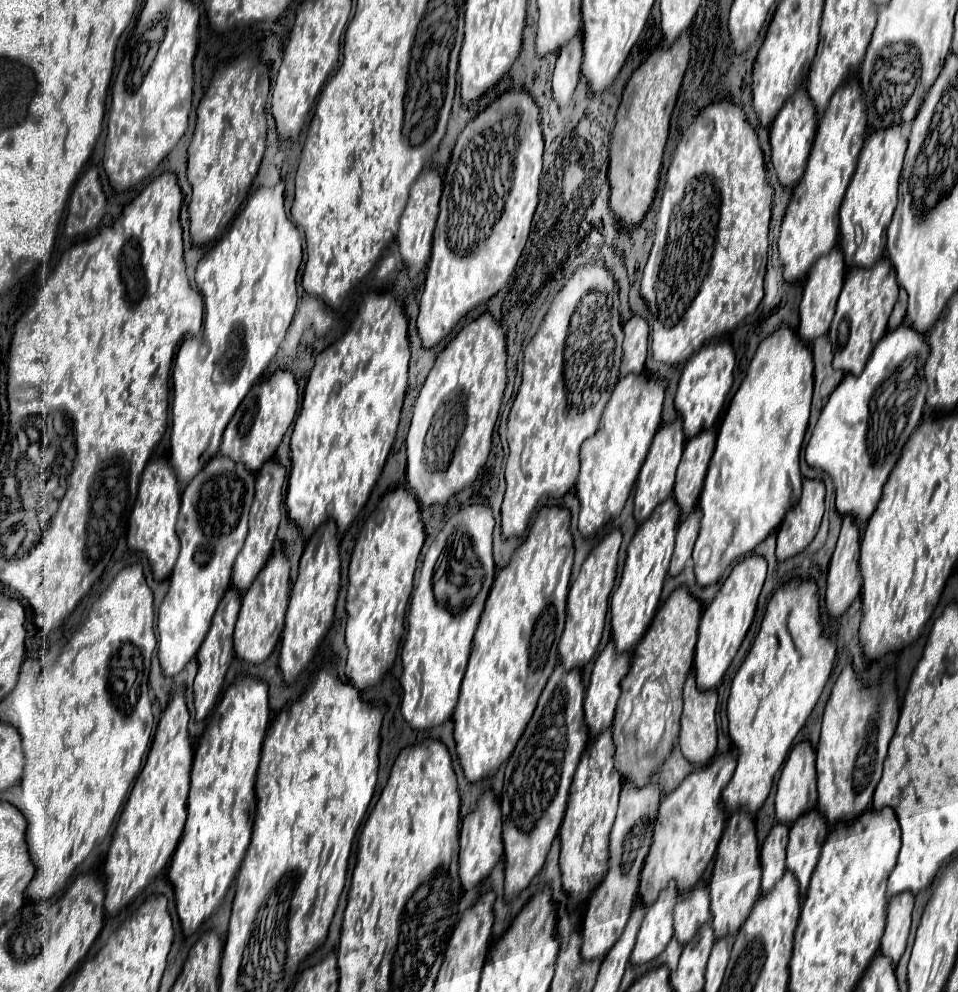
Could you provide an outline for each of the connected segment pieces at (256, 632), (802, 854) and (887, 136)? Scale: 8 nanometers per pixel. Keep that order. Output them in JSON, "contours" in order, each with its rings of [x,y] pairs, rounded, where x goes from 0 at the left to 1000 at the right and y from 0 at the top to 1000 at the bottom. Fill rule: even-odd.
{"contours":[[[[289,553],[279,570],[272,574],[260,596],[254,600],[249,624],[245,630],[245,658],[249,664],[258,668],[275,668],[283,656],[287,654],[295,630],[297,630],[297,616],[302,606],[302,564],[295,553]]],[[[853,816],[840,820],[826,832],[822,852],[822,876],[832,884],[836,902],[842,900],[844,886],[853,872],[863,840],[863,828]]],[[[938,126],[911,132],[901,146],[901,152],[899,152],[897,164],[895,164],[895,172],[886,184],[886,191],[884,191],[884,195],[888,197],[888,201],[892,205],[890,223],[895,223],[899,227],[903,239],[909,241],[911,263],[920,261],[924,255],[924,235],[926,235],[926,227],[928,227],[932,213],[934,213],[934,207],[936,207],[938,174],[943,168],[945,150],[947,150],[947,142],[941,136]]]]}

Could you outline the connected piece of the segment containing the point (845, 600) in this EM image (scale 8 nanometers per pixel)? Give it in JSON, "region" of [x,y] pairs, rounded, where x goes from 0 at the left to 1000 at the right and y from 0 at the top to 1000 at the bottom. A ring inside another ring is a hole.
{"region":[[[884,519],[880,523],[878,539],[865,568],[863,602],[861,602],[865,620],[878,622],[897,600],[899,600],[897,531],[892,529],[892,523]]]}

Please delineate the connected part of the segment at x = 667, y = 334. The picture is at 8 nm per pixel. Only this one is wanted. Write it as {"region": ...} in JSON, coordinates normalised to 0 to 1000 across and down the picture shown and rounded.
{"region":[[[759,100],[744,102],[742,106],[736,108],[734,120],[732,116],[728,122],[713,134],[703,162],[696,172],[696,184],[692,191],[692,201],[690,201],[690,211],[684,221],[684,245],[677,257],[677,263],[671,273],[671,283],[669,283],[669,297],[675,303],[677,311],[686,316],[686,299],[682,299],[682,287],[675,287],[675,281],[686,281],[686,275],[690,271],[690,255],[694,255],[694,231],[698,231],[698,219],[703,217],[703,207],[711,203],[715,197],[715,186],[723,182],[723,178],[732,178],[738,174],[746,174],[748,178],[748,195],[753,195],[753,223],[748,223],[748,247],[744,253],[744,263],[740,269],[740,275],[736,283],[732,285],[732,291],[728,291],[728,299],[723,299],[723,307],[711,316],[711,324],[703,328],[703,332],[694,332],[690,324],[682,324],[680,330],[680,354],[684,364],[696,366],[696,368],[709,368],[715,366],[732,348],[740,346],[746,340],[753,340],[769,330],[780,318],[784,318],[790,307],[796,301],[796,279],[799,279],[799,267],[801,267],[801,235],[803,235],[803,221],[805,221],[805,201],[807,201],[807,191],[801,184],[801,172],[799,172],[799,162],[796,162],[796,152],[792,148],[792,140],[788,130],[780,124],[776,110]]]}

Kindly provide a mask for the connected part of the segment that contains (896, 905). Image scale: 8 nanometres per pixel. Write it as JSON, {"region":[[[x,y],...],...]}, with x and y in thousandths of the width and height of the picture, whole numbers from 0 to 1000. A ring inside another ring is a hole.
{"region":[[[945,898],[930,904],[926,914],[926,936],[920,949],[920,961],[928,965],[932,973],[936,973],[941,963],[945,961],[951,934],[951,918],[953,918],[953,900]]]}

